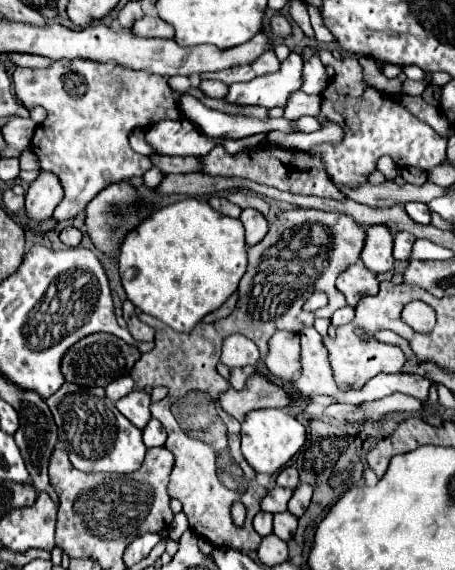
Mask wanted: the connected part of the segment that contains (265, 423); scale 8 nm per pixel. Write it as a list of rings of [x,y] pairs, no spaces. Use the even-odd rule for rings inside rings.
[[[273,408],[273,410],[255,410],[247,414],[245,422],[241,424],[241,436],[243,436],[241,440],[243,456],[255,468],[255,472],[275,474],[299,452],[299,448],[305,444],[307,432],[305,426],[289,412]]]

